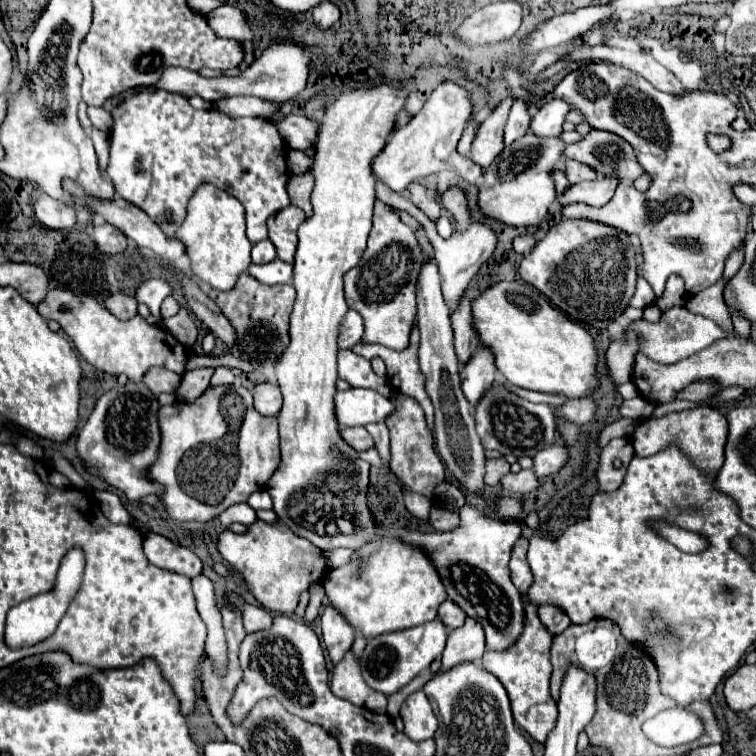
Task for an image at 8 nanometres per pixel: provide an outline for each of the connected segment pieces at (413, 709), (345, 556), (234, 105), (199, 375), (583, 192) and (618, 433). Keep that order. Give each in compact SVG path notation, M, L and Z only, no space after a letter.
M421 689L405 699L401 705L401 717L405 719L405 735L413 741L431 739L437 729L437 719Z
M335 549L335 551L331 551L329 563L327 563L329 569L335 569L335 567L341 567L341 565L347 565L353 553L355 553L355 551L351 551L351 549Z
M223 97L223 99L215 101L213 107L225 115L231 115L231 117L259 117L259 115L263 115L267 119L277 111L277 107L271 107L271 103L263 103L261 99L255 99L255 97Z
M199 367L183 373L183 387L179 387L177 395L183 401L195 401L209 387L209 379L215 373L213 367Z
M599 179L599 181L587 181L569 185L565 193L557 197L559 205L571 205L571 203L585 203L591 207L603 207L615 193L615 179Z
M621 418L616 422L608 424L599 436L599 450L602 451L613 438L631 436L637 425L638 421L631 418Z

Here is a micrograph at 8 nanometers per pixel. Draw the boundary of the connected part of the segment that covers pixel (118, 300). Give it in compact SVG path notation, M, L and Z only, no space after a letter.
M125 293L109 295L105 307L109 307L111 313L115 313L117 319L123 319L123 321L137 315L137 301L135 301L135 297L129 297Z

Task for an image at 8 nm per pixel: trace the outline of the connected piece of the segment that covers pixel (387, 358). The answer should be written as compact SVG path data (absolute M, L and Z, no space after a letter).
M413 325L413 329L411 329L411 343L403 351L391 351L387 347L363 345L363 343L357 343L353 347L353 351L357 351L367 361L373 361L375 357L381 357L385 361L387 381L391 383L393 391L413 397L425 411L427 427L433 430L434 407L429 395L427 395L427 391L425 391L425 379L423 379L423 375L419 371L417 349L419 349L419 329L417 329L417 325Z

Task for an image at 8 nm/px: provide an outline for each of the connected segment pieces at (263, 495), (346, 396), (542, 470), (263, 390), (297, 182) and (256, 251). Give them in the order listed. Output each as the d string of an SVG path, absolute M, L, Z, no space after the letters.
M261 489L261 491L257 491L257 493L253 493L251 497L249 497L249 501L247 501L253 509L271 509L271 497L267 495L267 491L265 489Z
M347 389L335 393L335 417L341 427L383 421L393 411L393 403L367 389Z
M549 445L543 451L537 451L533 457L533 471L537 477L545 477L551 473L557 473L567 461L567 449L561 449L561 445Z
M259 383L253 393L255 409L261 415L277 415L281 407L281 391L277 385L271 383Z
M305 173L305 175L291 175L291 183L287 185L291 203L297 205L297 207L301 207L307 215L311 215L311 203L309 203L311 187L313 187L311 173Z
M259 241L253 245L253 263L267 263L273 259L277 259L277 251L271 241Z

